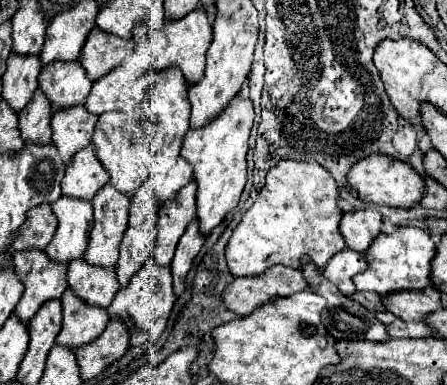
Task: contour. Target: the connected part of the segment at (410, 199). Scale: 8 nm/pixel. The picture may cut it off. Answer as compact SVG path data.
M370 155L354 163L354 167L350 167L348 171L348 185L358 193L358 197L364 203L402 207L402 209L414 207L424 193L422 177L408 163L386 157L386 155Z

